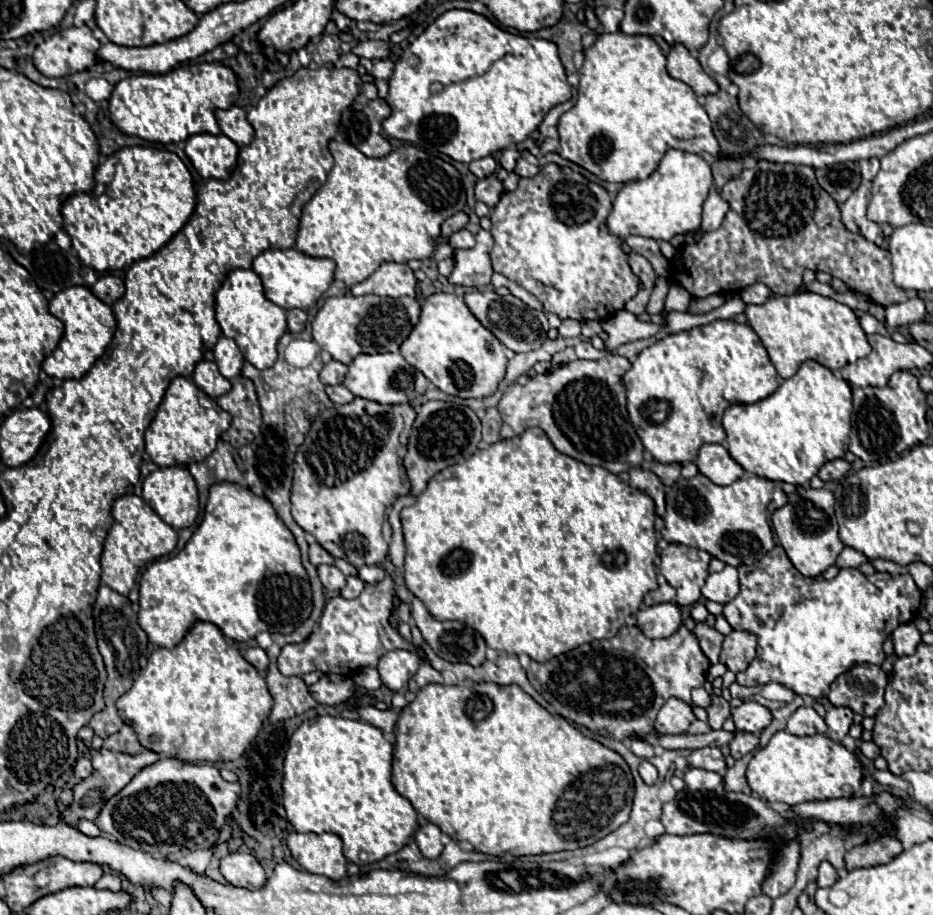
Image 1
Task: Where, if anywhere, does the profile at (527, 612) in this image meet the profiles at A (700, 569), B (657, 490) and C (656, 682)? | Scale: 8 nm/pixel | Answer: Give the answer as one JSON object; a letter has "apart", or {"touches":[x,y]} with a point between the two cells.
{"A":{"touches":[657,561]},"B":{"touches":[647,495]},"C":{"touches":[577,647]}}

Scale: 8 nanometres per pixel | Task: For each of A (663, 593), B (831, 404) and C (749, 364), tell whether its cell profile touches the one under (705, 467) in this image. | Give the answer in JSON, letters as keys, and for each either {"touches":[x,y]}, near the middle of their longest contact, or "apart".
{"A":"apart","B":{"touches":[734,459]},"C":{"touches":[707,443]}}

